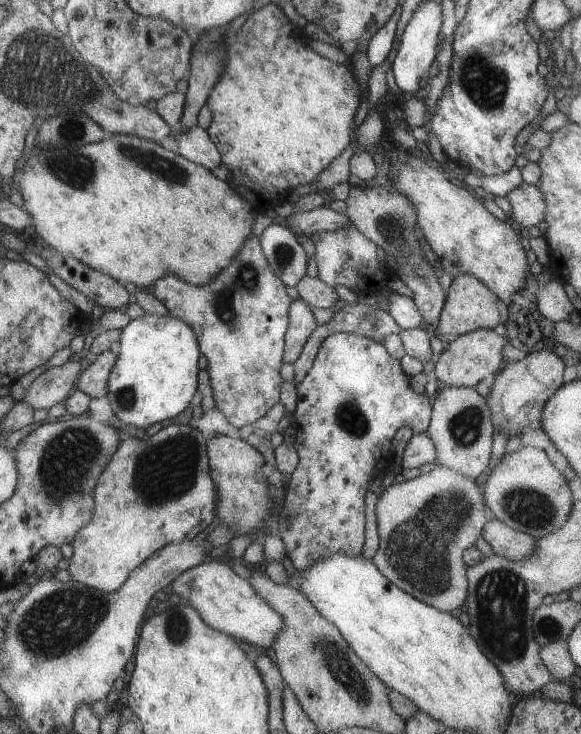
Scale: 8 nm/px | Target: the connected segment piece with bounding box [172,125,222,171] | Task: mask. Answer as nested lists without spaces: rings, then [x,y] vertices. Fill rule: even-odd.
[[[199,125],[190,130],[172,134],[178,143],[178,152],[184,158],[205,166],[208,170],[214,170],[222,164],[220,151],[216,148],[207,130]]]

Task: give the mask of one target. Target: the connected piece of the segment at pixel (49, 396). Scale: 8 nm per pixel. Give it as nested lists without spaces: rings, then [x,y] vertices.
[[[72,358],[61,366],[50,367],[34,380],[20,402],[27,402],[34,410],[50,409],[72,393],[82,371],[82,364]]]

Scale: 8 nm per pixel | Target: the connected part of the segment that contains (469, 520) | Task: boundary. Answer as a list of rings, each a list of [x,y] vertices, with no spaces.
[[[437,465],[433,471],[397,484],[387,483],[376,505],[379,548],[373,557],[378,570],[398,588],[419,601],[450,613],[467,600],[467,564],[463,552],[475,544],[483,526],[491,516],[483,500],[483,492],[475,480],[455,470]]]

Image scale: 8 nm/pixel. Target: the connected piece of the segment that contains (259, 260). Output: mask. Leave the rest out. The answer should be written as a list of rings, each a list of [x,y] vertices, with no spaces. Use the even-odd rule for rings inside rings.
[[[254,234],[244,241],[232,262],[205,285],[194,286],[176,275],[166,275],[152,285],[154,296],[170,314],[189,324],[197,334],[200,352],[208,360],[206,370],[211,378],[215,407],[236,428],[254,424],[281,400],[283,379],[280,366],[289,325],[289,308],[293,301],[285,286],[271,270],[260,239]]]

